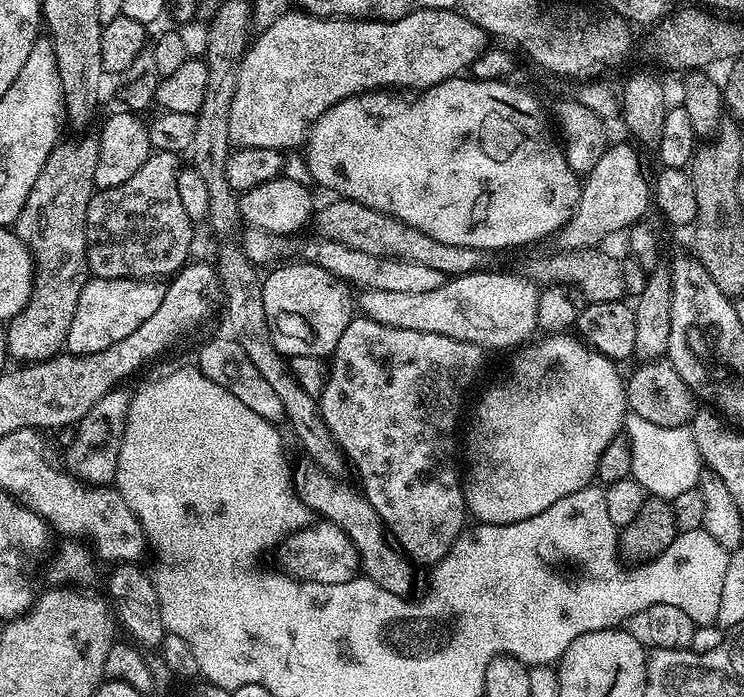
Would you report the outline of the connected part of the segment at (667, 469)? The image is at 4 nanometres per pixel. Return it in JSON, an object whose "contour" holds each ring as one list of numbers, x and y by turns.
{"contour":[[630,412,625,415,623,429,628,441,631,442,631,477,639,482,645,493,672,501,683,491,699,485,704,463,689,425,657,426,654,422]]}

